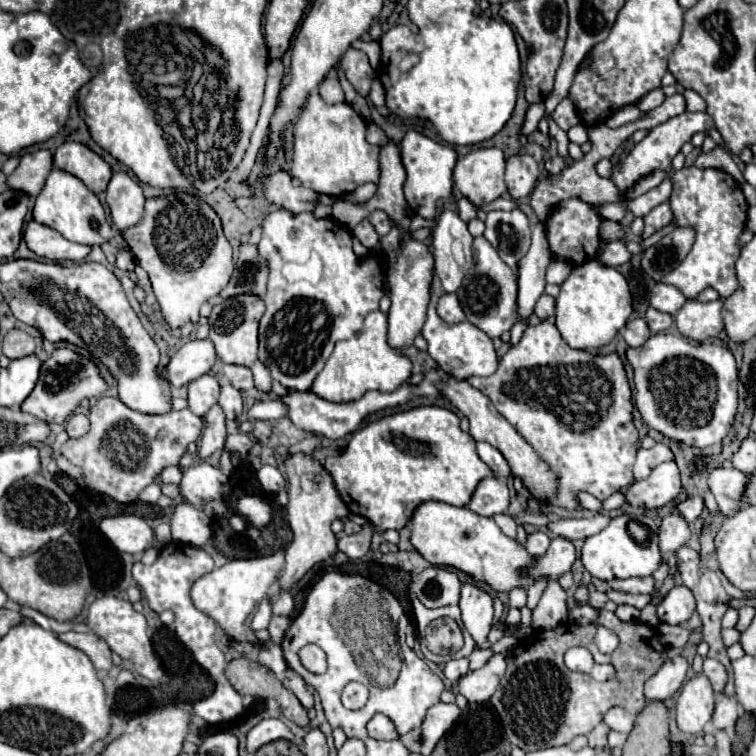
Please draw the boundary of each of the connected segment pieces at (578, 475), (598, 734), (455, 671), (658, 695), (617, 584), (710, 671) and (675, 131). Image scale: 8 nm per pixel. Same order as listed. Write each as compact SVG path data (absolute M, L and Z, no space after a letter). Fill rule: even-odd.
M543 320L537 326L527 326L521 342L501 358L495 374L487 378L471 376L467 382L473 388L481 390L493 402L497 412L533 446L539 458L551 468L551 472L559 480L557 494L545 502L531 494L525 482L513 482L515 492L527 500L529 512L541 514L539 510L543 504L577 510L581 508L577 502L579 492L589 492L595 498L605 500L611 494L623 492L627 490L627 486L631 486L639 432L633 424L631 386L627 380L625 366L617 352L599 356L587 350L575 350L563 340L563 336L551 320Z
M601 722L599 726L595 726L587 736L589 736L589 746L607 746L607 734L609 734L609 726L605 722Z
M459 658L459 660L449 660L447 664L445 664L445 668L443 668L443 674L445 674L445 678L449 678L449 680L453 680L453 682L457 682L461 676L465 676L469 672L469 662L467 662L467 658Z
M673 656L667 660L655 676L645 682L647 700L665 700L673 696L681 684L685 682L685 674L689 670L689 662L683 656Z
M611 578L611 582L607 582L613 590L619 592L629 592L629 594L653 594L653 602L659 602L659 592L653 586L653 578Z
M705 658L705 662L703 662L703 674L709 678L709 682L711 682L715 692L723 692L725 682L727 682L727 672L725 672L721 662L717 662L713 658Z
M683 112L675 118L669 118L667 122L651 128L649 134L639 144L635 144L635 148L619 164L613 166L609 180L619 188L621 194L627 194L627 190L631 190L641 178L649 176L651 172L671 172L671 158L679 154L681 146L689 142L695 132L707 132L709 128L713 128L713 118L707 112Z

